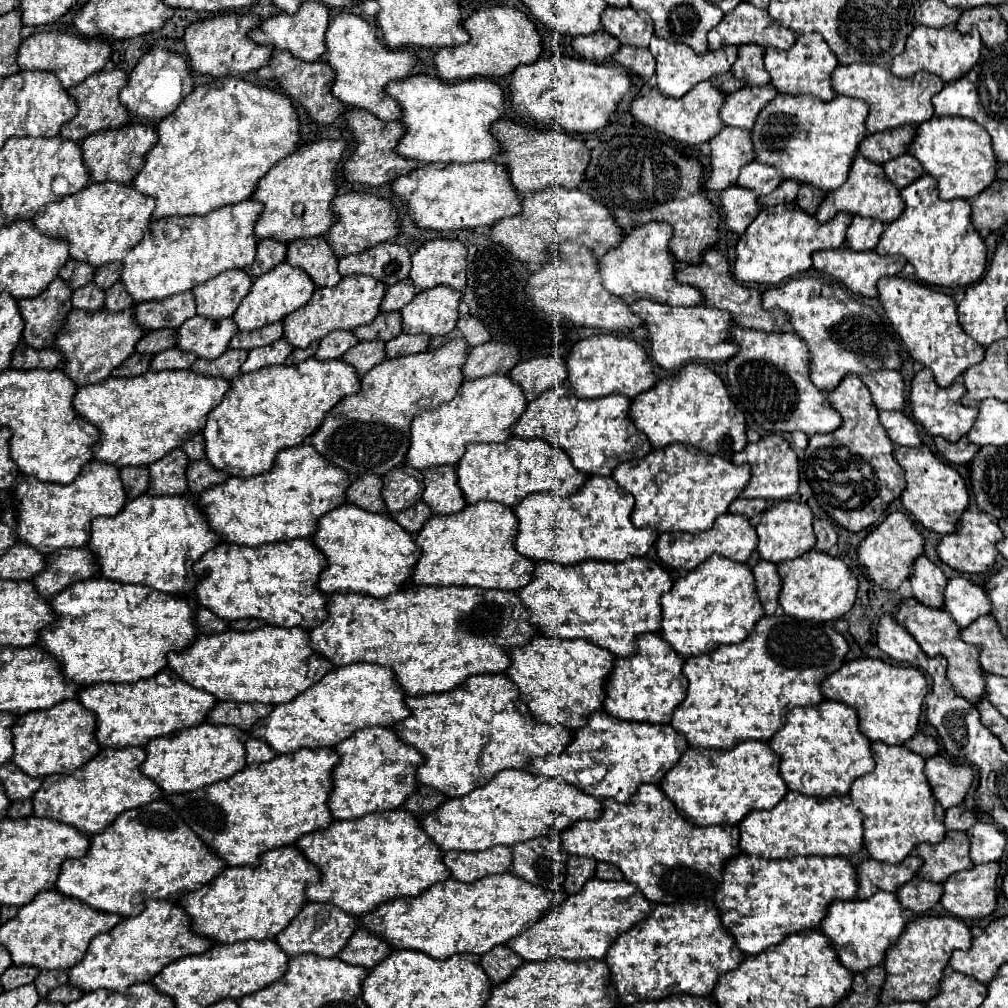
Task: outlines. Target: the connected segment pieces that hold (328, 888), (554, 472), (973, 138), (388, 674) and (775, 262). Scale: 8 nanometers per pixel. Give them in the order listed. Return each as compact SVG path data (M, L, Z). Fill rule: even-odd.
M405 808L367 814L355 820L335 820L327 830L311 832L297 840L295 846L321 870L321 880L315 886L307 886L307 900L335 904L355 918L377 910L385 902L393 902L397 898L413 898L451 876L443 864L443 852L433 846L433 840L429 840L417 818Z
M511 438L503 444L469 444L463 460L457 464L457 476L467 504L493 500L505 506L517 506L525 496L543 490L569 496L579 492L581 484L589 478L573 466L563 448L539 438Z
M933 116L931 120L917 126L917 138L909 146L909 154L913 154L921 164L923 170L937 178L939 182L939 196L943 200L955 200L955 198L975 198L983 188L987 188L991 182L997 180L997 158L993 152L991 136L985 132L985 128L979 128L973 124L973 120L961 120L961 116Z
M357 662L335 668L335 672L329 672L295 700L275 706L267 718L253 726L251 736L265 740L277 754L291 754L301 748L333 748L361 728L393 726L409 714L405 690L399 686L393 670L381 664Z
M795 204L763 208L737 244L737 262L733 274L739 282L747 284L785 284L789 278L795 278L799 272L811 268L811 254L815 250L841 248L845 244L845 228L849 228L851 220L853 216L849 216L849 212L839 212L833 220L821 224L813 220L811 214L801 212Z

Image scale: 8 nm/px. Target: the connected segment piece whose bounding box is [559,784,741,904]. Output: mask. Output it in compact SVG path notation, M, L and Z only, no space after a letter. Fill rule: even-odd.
M641 784L633 800L627 804L619 804L611 798L603 800L603 814L599 820L581 820L573 824L573 828L561 832L559 836L569 854L587 856L597 862L609 862L617 866L627 882L635 884L649 902L657 904L679 904L713 898L721 884L721 874L725 870L727 860L741 854L741 850L737 848L737 826L695 826L687 822L657 784ZM653 866L663 866L663 874L655 876Z

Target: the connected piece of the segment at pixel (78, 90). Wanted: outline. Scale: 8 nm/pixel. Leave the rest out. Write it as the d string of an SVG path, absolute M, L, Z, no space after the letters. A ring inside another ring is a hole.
M115 68L115 70L109 70L109 72L107 70L97 72L97 74L89 76L89 80L69 88L69 94L75 98L79 112L73 120L69 120L67 124L61 126L61 136L67 138L67 140L73 140L73 142L83 142L87 136L91 136L95 132L115 130L115 128L125 126L129 122L129 112L121 104L119 92L127 84L127 80L129 80L129 76L123 70Z

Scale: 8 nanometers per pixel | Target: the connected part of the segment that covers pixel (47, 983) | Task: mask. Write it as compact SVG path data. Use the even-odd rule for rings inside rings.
M41 970L39 978L35 980L37 992L41 998L45 998L53 988L65 984L69 980L69 972L67 970Z

